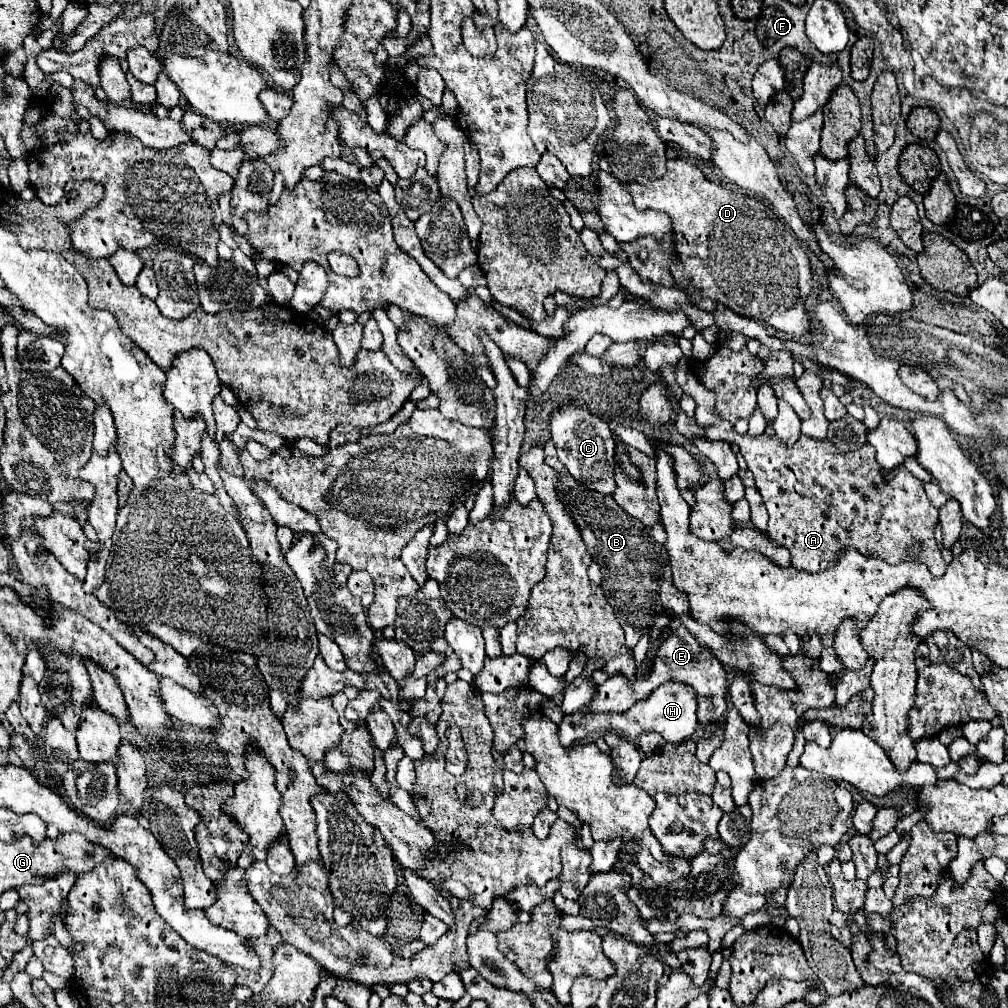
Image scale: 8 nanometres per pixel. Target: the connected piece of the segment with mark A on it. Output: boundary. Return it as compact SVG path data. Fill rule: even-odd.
M736 435L734 443L740 447L748 469L754 473L756 489L760 491L770 513L766 535L774 543L780 543L790 551L792 567L818 573L834 565L834 557L838 551L854 547L860 549L860 553L864 555L874 555L888 563L900 563L906 559L926 563L930 573L936 577L946 573L948 565L942 559L940 547L934 537L934 529L938 525L938 509L928 501L924 493L924 483L918 481L904 465L892 471L882 469L876 461L876 451L872 449L872 445L864 445L854 453L842 453L828 439L816 441L806 435L802 435L794 447L786 447L776 435L768 439L762 439L762 435L750 439L746 437L750 435ZM914 545L920 547L920 555L916 557L908 555L908 549Z

